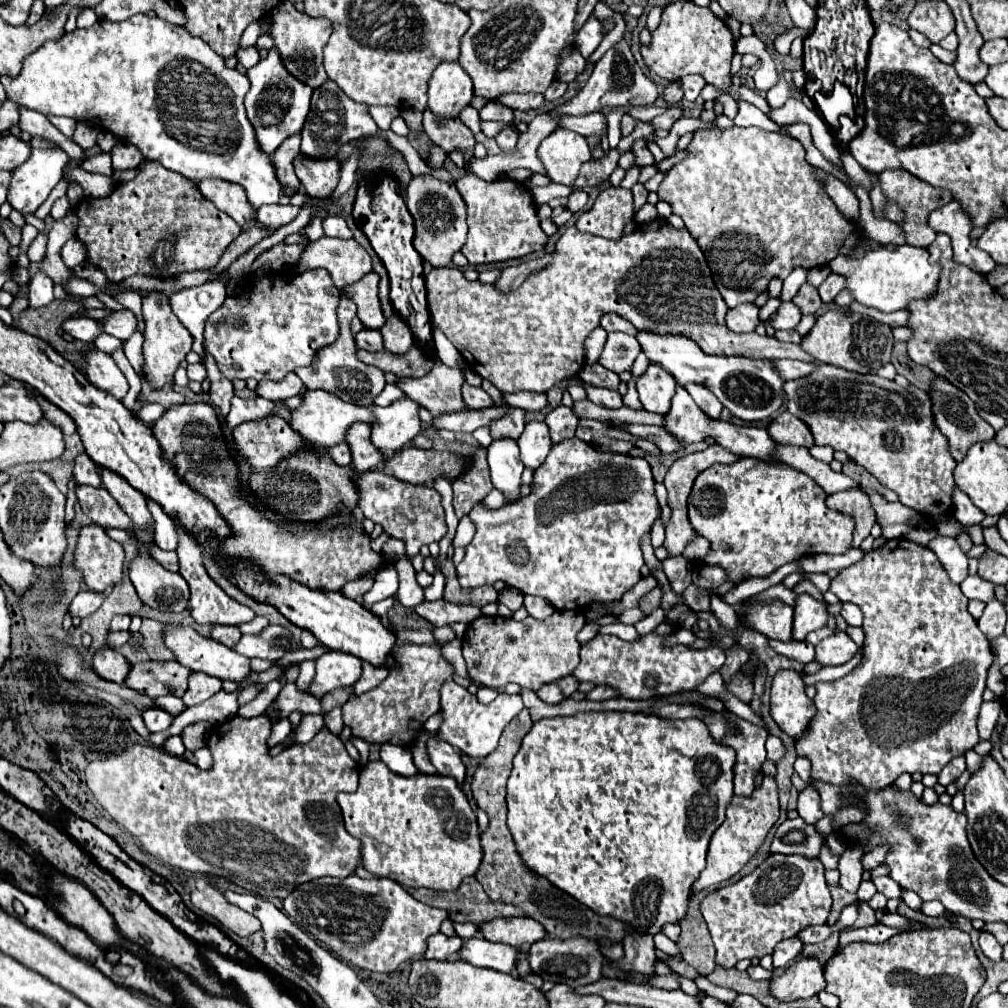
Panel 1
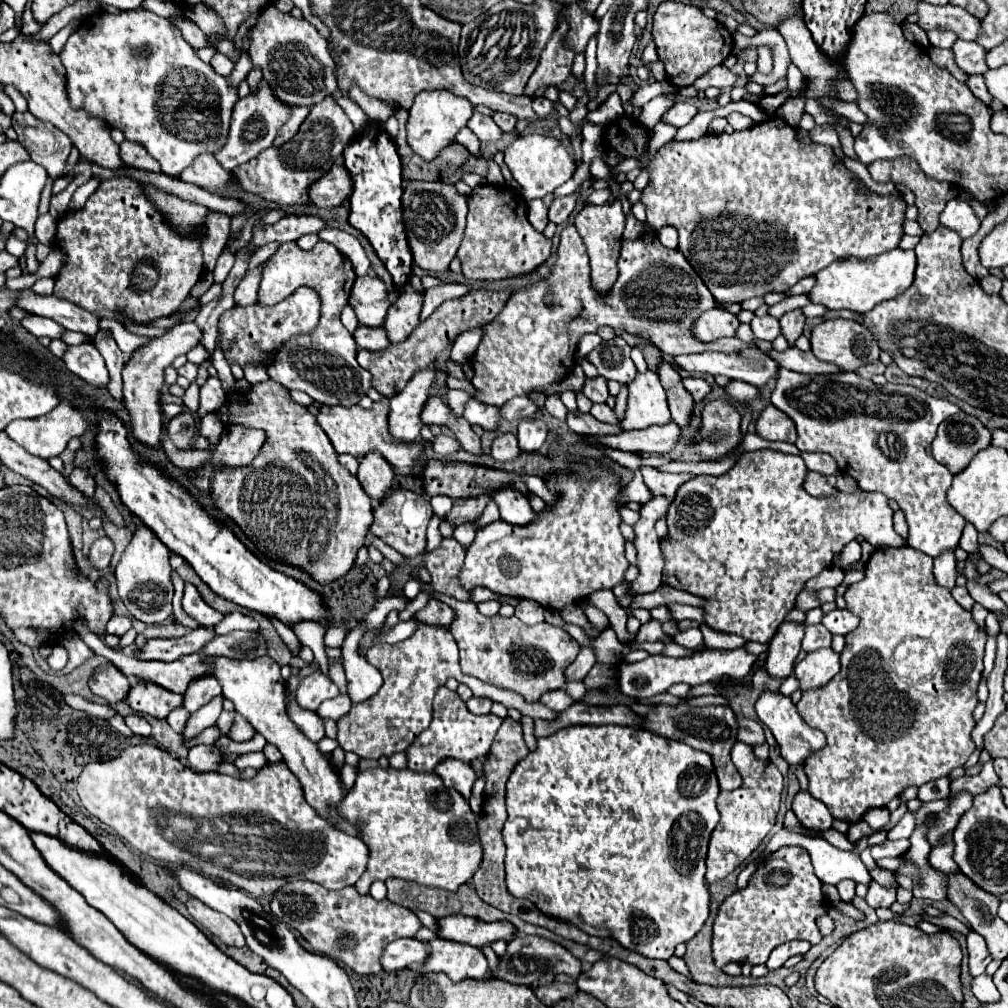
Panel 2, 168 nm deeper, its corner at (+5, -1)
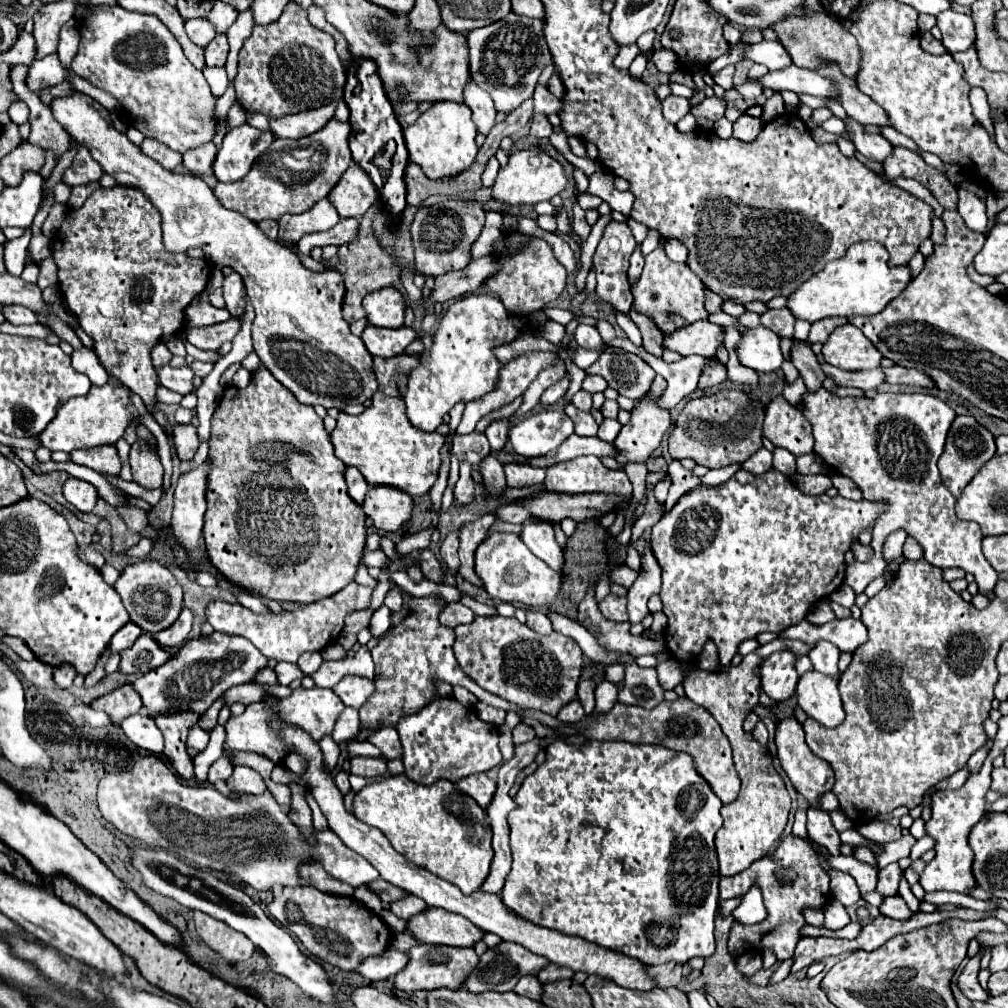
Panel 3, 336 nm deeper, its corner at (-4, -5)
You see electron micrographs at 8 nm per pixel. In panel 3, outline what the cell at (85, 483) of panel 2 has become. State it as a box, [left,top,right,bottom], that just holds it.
[63,478,99,512]

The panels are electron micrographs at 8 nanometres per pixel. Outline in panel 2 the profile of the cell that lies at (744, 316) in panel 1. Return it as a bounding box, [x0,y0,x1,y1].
[690,308,740,342]

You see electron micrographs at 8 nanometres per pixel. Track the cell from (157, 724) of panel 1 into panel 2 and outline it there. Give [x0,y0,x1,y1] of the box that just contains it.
[124,714,152,738]

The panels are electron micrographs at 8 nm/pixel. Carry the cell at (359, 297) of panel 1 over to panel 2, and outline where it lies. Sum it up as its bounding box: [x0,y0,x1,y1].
[348,276,390,326]

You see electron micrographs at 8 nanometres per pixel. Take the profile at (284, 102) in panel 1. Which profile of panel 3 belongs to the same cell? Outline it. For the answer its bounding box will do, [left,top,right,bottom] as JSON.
[213,124,275,182]

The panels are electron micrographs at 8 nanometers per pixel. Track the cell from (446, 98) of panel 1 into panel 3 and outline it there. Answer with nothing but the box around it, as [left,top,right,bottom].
[403,102,477,180]

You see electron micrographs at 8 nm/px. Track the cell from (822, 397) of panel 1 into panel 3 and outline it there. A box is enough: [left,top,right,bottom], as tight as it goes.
[801,388,999,596]

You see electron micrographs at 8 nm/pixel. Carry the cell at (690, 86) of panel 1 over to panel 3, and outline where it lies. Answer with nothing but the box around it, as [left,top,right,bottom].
[753,64,837,98]

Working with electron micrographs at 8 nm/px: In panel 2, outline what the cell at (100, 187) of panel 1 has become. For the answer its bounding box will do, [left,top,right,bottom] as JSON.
[12,112,70,180]

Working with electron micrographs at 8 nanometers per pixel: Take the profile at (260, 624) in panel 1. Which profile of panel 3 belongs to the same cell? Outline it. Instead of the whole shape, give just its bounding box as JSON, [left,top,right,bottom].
[207,582,373,662]

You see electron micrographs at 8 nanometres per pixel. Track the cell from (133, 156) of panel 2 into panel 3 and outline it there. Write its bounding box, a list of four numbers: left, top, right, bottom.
[139,138,181,170]

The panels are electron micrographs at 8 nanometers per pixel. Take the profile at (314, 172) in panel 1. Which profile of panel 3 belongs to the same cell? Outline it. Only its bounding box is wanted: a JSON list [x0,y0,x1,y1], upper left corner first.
[327,164,377,218]

